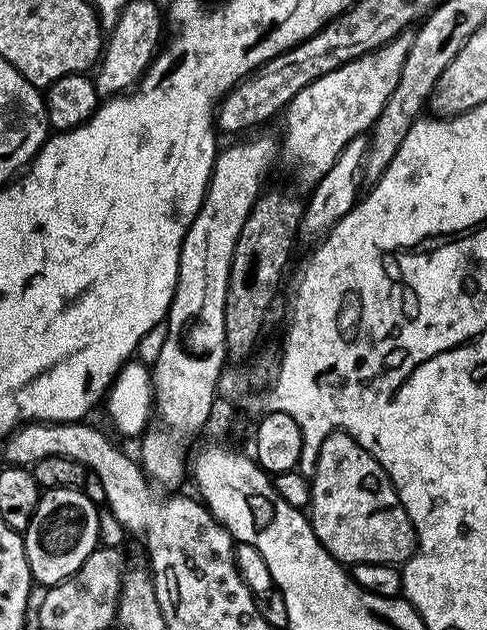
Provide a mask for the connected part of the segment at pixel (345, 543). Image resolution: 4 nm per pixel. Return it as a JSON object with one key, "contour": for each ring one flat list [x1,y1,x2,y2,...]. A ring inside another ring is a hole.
{"contour":[[333,430,320,444,310,484,310,526,320,544,343,564,404,564,416,549,416,531,382,465,350,434]]}

